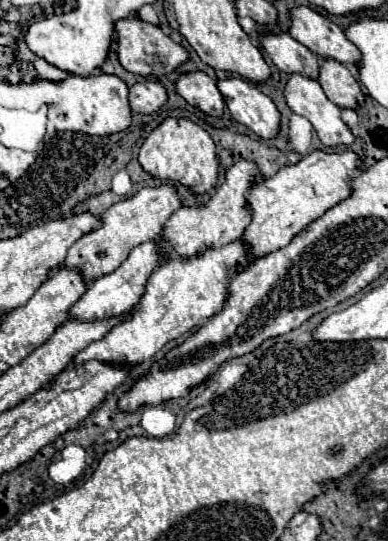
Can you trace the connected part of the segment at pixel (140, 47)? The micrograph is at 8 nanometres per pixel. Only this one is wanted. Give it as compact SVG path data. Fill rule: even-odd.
M140 17L118 19L114 23L114 29L116 29L120 65L130 73L138 73L138 75L144 75L144 77L146 75L162 77L162 75L172 73L178 65L182 65L188 59L188 53L182 45L174 43L166 33L162 33L162 29L158 25L146 23Z

